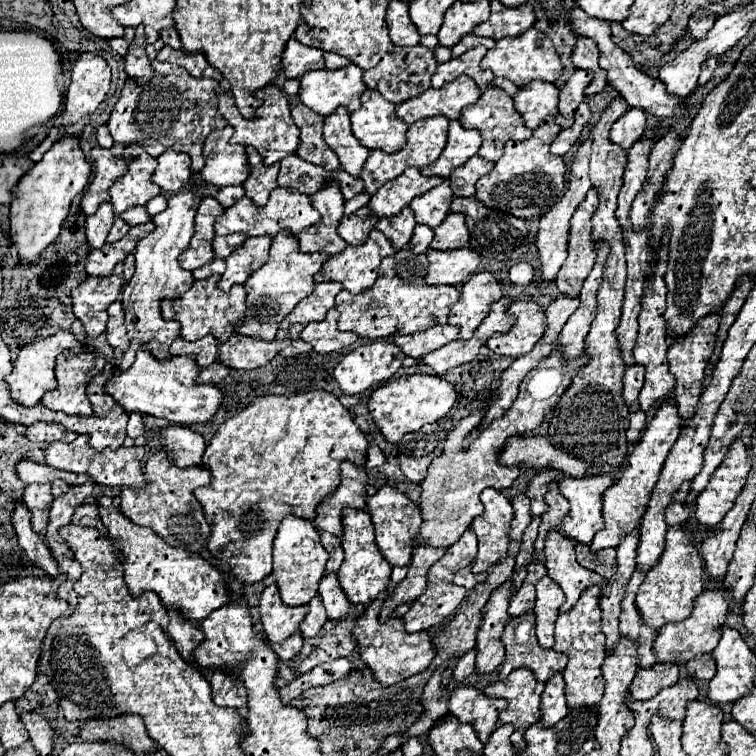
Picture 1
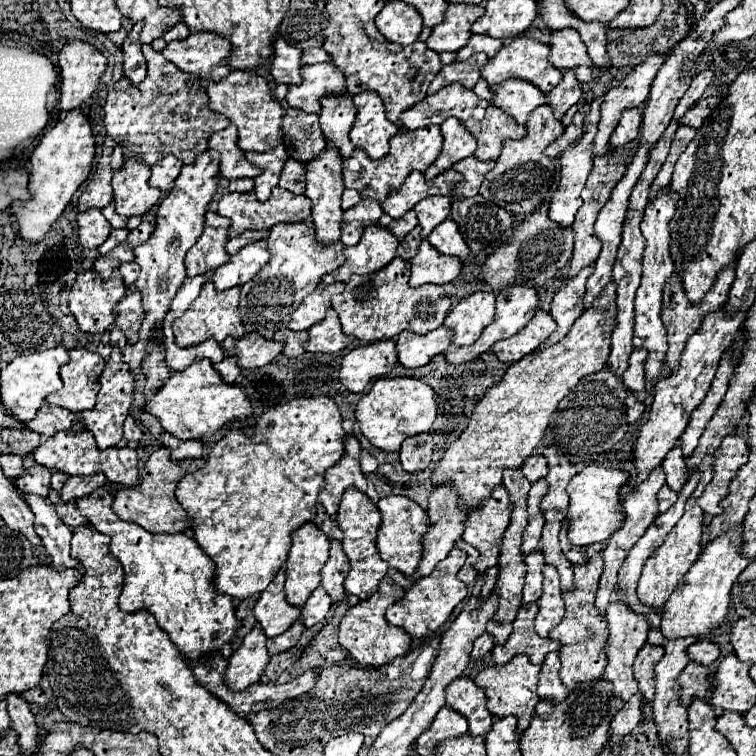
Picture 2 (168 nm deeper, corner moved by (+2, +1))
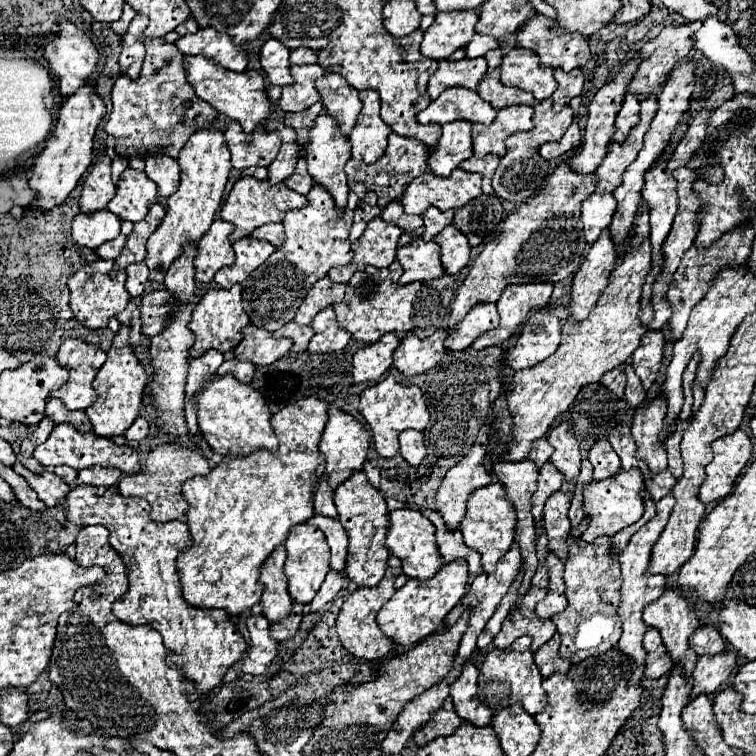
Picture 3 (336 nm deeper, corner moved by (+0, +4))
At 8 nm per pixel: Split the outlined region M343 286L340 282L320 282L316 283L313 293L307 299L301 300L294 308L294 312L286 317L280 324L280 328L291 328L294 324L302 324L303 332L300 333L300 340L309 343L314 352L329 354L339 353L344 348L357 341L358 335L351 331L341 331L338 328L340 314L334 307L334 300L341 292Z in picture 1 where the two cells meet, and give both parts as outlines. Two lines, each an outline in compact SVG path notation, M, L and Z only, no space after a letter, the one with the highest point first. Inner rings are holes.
M340 282L316 283L313 293L295 306L294 312L282 321L280 328L291 328L294 324L307 326L310 322L323 320L330 308L334 308L335 297L341 290L344 289Z
M330 308L326 318L319 322L310 322L300 333L300 340L309 343L314 352L339 353L357 341L358 335L338 328L340 314L337 308Z

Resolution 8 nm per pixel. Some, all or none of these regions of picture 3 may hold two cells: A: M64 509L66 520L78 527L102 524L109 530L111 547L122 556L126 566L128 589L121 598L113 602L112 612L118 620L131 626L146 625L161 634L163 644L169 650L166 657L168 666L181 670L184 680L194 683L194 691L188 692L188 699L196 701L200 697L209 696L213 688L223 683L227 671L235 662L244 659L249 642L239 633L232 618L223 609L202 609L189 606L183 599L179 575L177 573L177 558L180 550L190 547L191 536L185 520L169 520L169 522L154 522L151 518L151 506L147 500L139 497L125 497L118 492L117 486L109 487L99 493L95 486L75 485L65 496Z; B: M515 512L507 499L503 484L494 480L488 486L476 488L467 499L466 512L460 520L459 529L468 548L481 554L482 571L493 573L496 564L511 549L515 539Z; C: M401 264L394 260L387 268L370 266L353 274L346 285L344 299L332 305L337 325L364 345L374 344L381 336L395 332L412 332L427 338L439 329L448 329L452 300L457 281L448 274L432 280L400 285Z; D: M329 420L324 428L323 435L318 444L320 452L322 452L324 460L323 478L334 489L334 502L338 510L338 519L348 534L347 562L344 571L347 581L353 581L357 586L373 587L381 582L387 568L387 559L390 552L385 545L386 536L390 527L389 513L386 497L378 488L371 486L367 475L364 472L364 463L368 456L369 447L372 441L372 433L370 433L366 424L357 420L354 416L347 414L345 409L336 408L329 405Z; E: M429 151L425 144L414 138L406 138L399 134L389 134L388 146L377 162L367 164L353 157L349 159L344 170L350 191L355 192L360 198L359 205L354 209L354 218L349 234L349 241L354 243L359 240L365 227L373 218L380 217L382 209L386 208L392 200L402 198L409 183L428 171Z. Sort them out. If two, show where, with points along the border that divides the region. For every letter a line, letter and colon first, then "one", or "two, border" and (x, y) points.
A: one
B: one
C: one
D: two, border (363, 469), (354, 471), (334, 489)
E: two, border (360, 199), (369, 191), (372, 191), (377, 196), (377, 205), (381, 209)

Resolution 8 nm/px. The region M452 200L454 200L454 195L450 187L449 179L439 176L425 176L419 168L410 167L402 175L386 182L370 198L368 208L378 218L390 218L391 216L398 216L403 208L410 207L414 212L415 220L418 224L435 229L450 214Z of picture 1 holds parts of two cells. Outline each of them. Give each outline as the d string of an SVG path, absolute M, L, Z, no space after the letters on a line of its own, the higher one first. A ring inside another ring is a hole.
M407 168L402 175L386 182L368 203L378 218L398 216L403 208L416 197L431 191L435 186L443 183L446 178L439 176L425 176L419 168Z
M445 179L431 191L416 197L409 203L409 207L414 212L418 224L435 229L450 214L452 200L454 200L454 195L450 182L449 179Z

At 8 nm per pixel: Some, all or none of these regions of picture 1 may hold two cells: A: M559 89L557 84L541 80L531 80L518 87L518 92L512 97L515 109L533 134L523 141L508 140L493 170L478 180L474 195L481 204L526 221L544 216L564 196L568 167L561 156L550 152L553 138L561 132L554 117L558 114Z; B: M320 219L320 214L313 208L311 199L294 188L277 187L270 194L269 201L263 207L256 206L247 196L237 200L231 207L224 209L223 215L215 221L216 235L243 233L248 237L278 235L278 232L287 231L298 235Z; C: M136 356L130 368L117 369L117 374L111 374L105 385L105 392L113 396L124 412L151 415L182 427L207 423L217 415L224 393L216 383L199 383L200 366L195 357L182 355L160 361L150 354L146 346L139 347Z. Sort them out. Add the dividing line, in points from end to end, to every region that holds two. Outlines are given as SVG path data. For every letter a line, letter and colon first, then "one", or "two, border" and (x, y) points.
A: two, border (554, 115), (547, 115), (532, 130)
B: one
C: one

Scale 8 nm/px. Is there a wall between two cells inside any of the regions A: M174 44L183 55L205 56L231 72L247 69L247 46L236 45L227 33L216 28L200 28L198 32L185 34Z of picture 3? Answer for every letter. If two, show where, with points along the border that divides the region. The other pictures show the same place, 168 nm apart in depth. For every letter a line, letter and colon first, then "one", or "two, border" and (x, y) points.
A: one

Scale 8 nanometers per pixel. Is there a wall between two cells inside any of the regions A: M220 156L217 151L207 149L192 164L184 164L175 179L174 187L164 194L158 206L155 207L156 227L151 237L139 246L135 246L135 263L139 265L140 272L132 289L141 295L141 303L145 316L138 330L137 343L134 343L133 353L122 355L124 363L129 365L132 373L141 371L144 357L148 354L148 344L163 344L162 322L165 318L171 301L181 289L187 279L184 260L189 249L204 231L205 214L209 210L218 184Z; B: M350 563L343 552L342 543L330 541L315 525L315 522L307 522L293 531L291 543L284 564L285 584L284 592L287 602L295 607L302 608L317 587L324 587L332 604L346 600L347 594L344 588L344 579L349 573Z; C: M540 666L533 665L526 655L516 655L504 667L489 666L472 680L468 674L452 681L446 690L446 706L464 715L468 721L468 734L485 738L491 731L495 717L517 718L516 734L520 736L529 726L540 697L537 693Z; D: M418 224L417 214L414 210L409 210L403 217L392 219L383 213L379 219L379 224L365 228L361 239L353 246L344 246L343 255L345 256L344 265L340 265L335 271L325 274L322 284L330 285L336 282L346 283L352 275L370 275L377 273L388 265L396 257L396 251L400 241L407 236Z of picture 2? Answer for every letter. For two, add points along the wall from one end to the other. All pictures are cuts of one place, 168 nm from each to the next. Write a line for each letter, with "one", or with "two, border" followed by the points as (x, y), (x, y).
A: one
B: two, border (330, 541), (327, 559), (320, 573), (320, 585)
C: two, border (474, 680), (484, 691), (488, 710), (495, 716)
D: two, border (378, 226), (387, 228), (399, 241)

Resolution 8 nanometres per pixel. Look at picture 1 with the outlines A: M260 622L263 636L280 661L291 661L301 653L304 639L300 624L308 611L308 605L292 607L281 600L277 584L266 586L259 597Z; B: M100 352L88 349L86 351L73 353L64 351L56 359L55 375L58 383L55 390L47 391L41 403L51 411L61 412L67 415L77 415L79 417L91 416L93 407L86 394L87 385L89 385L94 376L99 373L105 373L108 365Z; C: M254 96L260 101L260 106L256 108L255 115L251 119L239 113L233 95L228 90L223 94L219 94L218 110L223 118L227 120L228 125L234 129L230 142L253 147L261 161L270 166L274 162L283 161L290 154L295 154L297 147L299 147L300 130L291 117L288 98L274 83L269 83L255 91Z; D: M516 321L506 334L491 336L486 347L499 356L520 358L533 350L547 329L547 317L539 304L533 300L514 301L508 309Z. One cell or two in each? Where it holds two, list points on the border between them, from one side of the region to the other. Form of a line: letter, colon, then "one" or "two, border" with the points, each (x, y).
A: two, border (298, 630), (281, 641), (270, 644)
B: one
C: one
D: one

